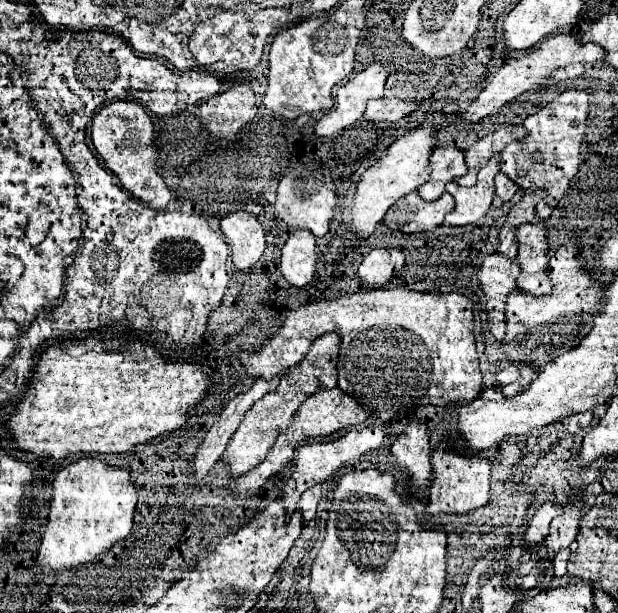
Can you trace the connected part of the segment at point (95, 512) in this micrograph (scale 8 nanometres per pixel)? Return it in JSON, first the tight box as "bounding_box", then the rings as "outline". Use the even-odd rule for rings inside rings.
{"bounding_box":[36,457,138,579],"outline":[[[84,457],[68,465],[54,479],[54,497],[50,503],[50,521],[42,535],[40,555],[36,559],[36,579],[48,571],[72,569],[94,561],[132,529],[134,507],[138,503],[130,471],[110,467],[96,457]]]}

